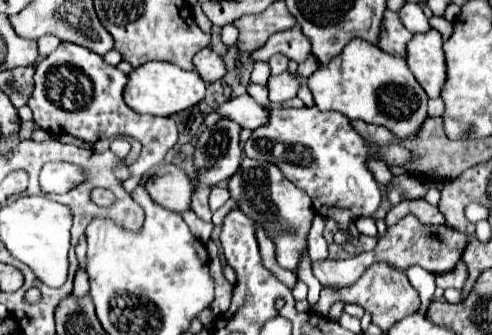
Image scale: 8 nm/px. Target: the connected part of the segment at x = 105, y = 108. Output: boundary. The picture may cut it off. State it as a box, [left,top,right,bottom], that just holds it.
[28,41,178,193]

